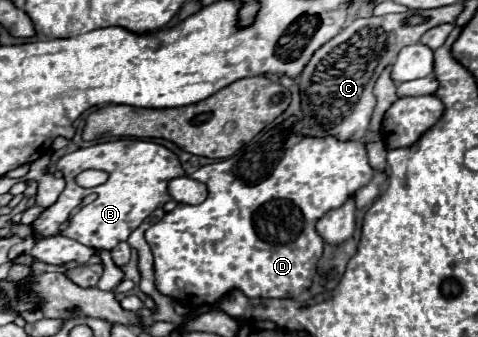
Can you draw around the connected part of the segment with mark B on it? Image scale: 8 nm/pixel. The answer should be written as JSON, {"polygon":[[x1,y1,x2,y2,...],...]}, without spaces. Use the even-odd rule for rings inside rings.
{"polygon":[[121,138,121,140,111,140,111,142,103,142,103,144,93,144,93,146,87,146,87,148,79,148,75,152,69,152,65,156,59,158,57,162,57,170,63,172,63,178,67,182,65,190,61,192,61,196,57,198,57,202,49,208,45,208,41,212,41,216,31,224,31,234,37,236,37,234,43,234,43,236,57,236,57,234,67,234,69,238,85,244,85,246,91,246,95,250,113,250,119,242,127,240,127,236,159,206,163,206,165,202,171,200,169,192,167,192,167,182,175,176,183,176,183,168,181,168,181,162,179,158,167,150,165,146,161,144,155,144,151,140,137,140,137,138],[87,168,95,168,95,170,103,170,109,174,109,180,101,186,95,186,95,188,81,188,77,182,75,182,75,176],[65,220,71,220,69,222,69,228,67,230,61,230,59,226,65,222]]}

